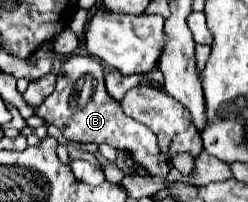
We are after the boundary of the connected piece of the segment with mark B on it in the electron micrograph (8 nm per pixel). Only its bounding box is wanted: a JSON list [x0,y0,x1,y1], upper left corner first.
[35,55,171,177]

